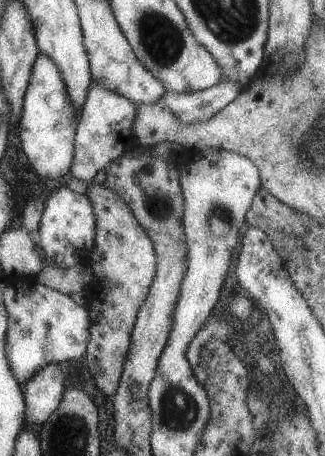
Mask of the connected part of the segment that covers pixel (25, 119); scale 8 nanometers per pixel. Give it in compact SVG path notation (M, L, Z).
M40 51L32 63L22 100L22 112L17 122L17 138L31 168L39 176L51 180L69 177L78 112L67 95L65 82L61 79L56 65Z

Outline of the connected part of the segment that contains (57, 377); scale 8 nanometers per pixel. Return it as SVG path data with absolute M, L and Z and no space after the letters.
M50 361L21 388L25 425L38 429L50 416L65 390L63 381L59 362Z

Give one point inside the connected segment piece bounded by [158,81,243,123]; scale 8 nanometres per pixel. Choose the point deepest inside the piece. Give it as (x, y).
(189, 106)

